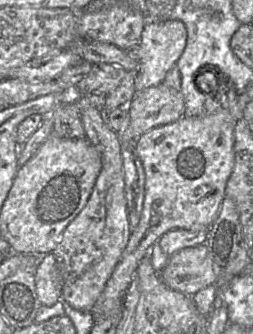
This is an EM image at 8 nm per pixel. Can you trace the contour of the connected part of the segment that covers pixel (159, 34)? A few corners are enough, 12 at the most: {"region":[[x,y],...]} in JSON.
{"region":[[180,20],[146,23],[136,93],[163,82],[182,55]]}

